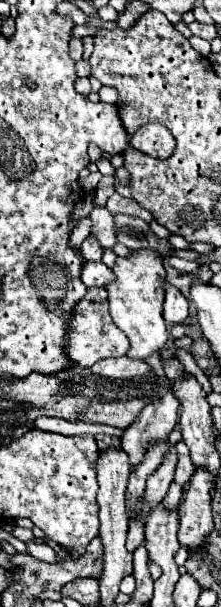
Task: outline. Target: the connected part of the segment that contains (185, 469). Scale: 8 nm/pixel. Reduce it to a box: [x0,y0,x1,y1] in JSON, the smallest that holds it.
[174,443,196,485]

